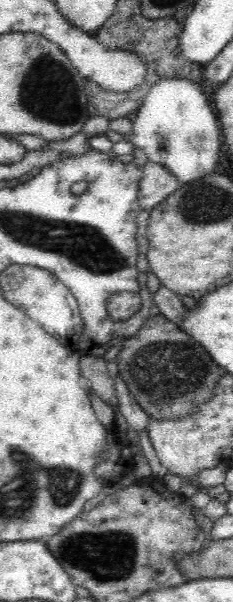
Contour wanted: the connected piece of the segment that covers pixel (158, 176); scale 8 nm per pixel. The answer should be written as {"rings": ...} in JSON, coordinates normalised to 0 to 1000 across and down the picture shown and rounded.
{"rings":[[[631,269],[614,281],[597,311],[592,337],[609,347],[648,350],[674,337],[700,334],[730,321],[773,311],[755,292],[717,277],[678,271]]]}

